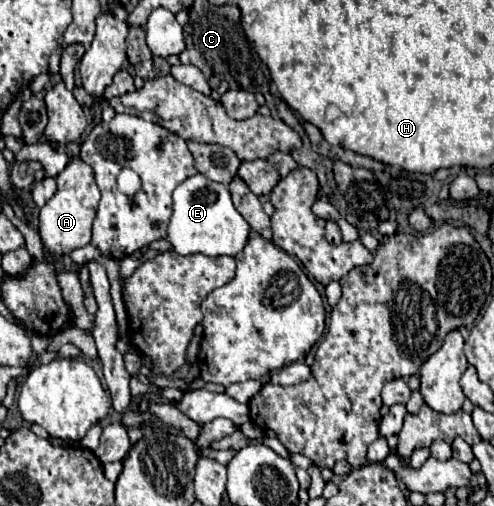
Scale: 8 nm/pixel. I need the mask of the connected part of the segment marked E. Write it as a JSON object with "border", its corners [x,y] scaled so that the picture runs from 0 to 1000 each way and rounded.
{"border":[[[397,344],[372,356],[352,375],[352,423],[340,443],[340,474],[348,494],[360,502],[413,502],[413,506],[478,506],[506,458],[506,443],[474,411],[462,368],[425,360],[421,352]]]}

